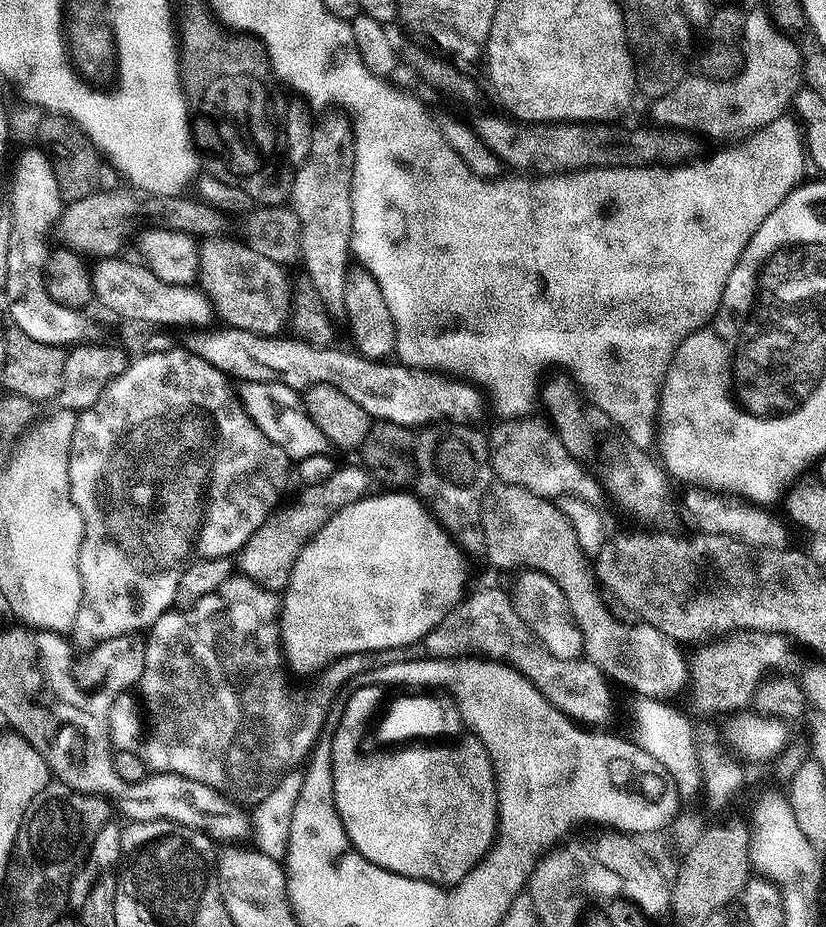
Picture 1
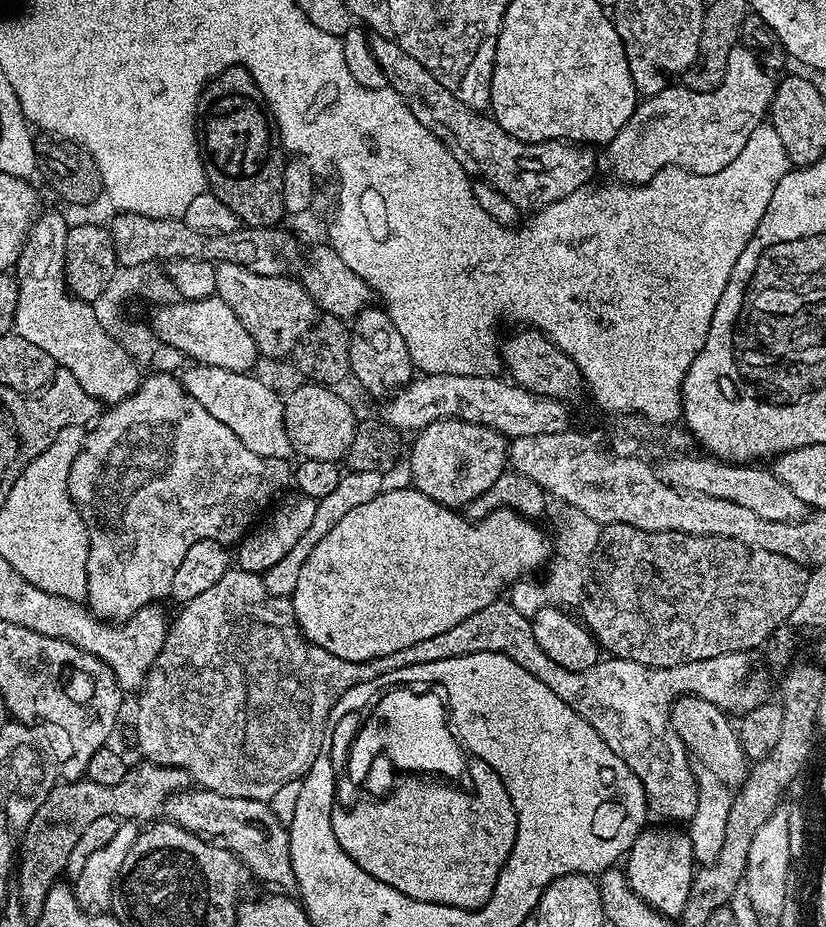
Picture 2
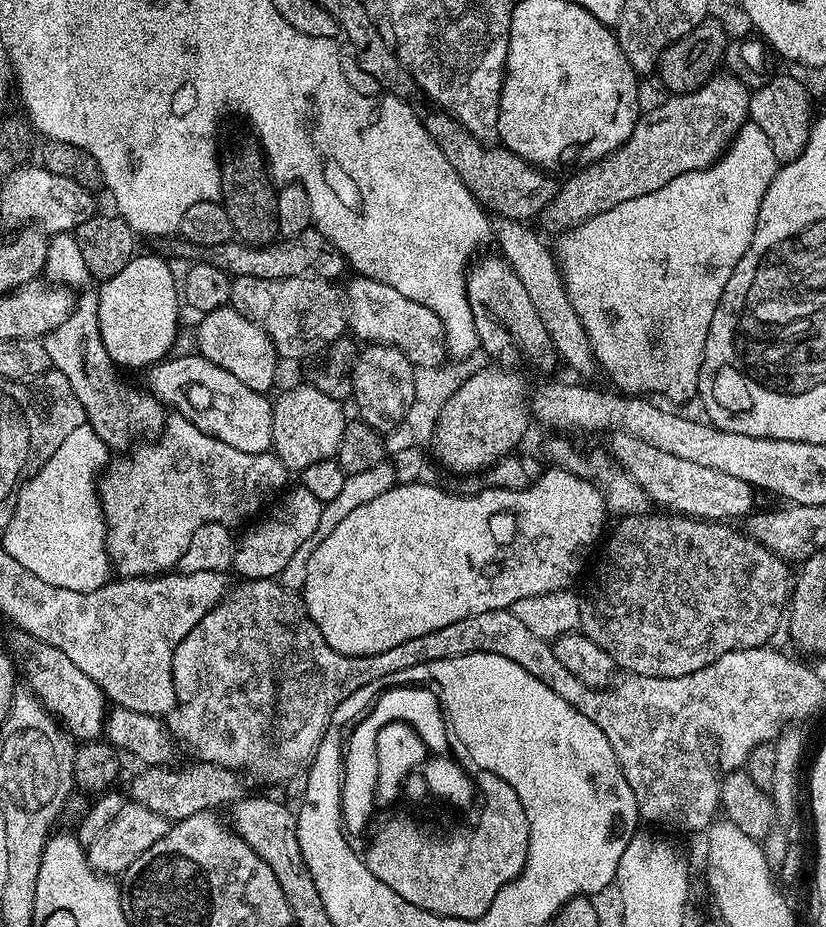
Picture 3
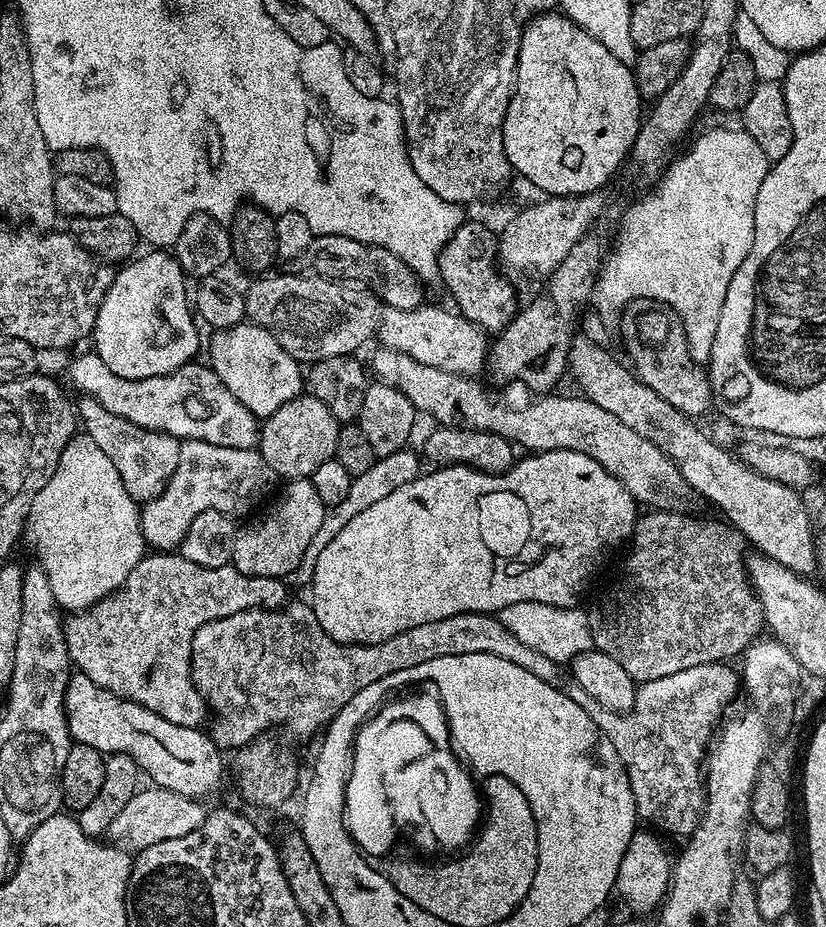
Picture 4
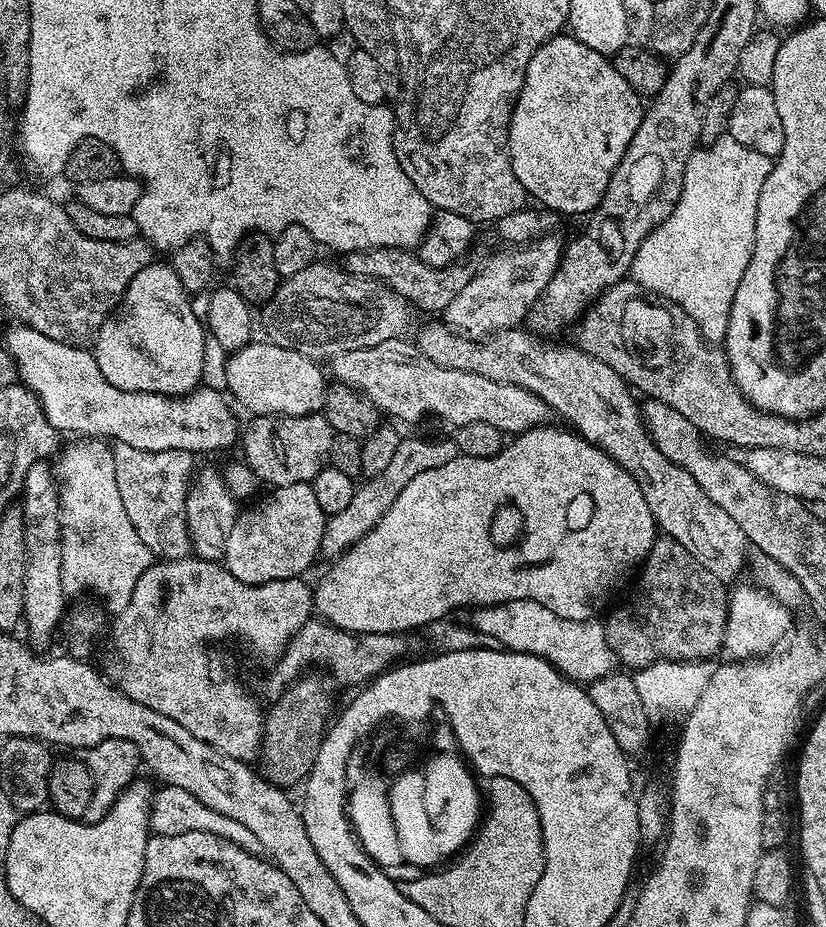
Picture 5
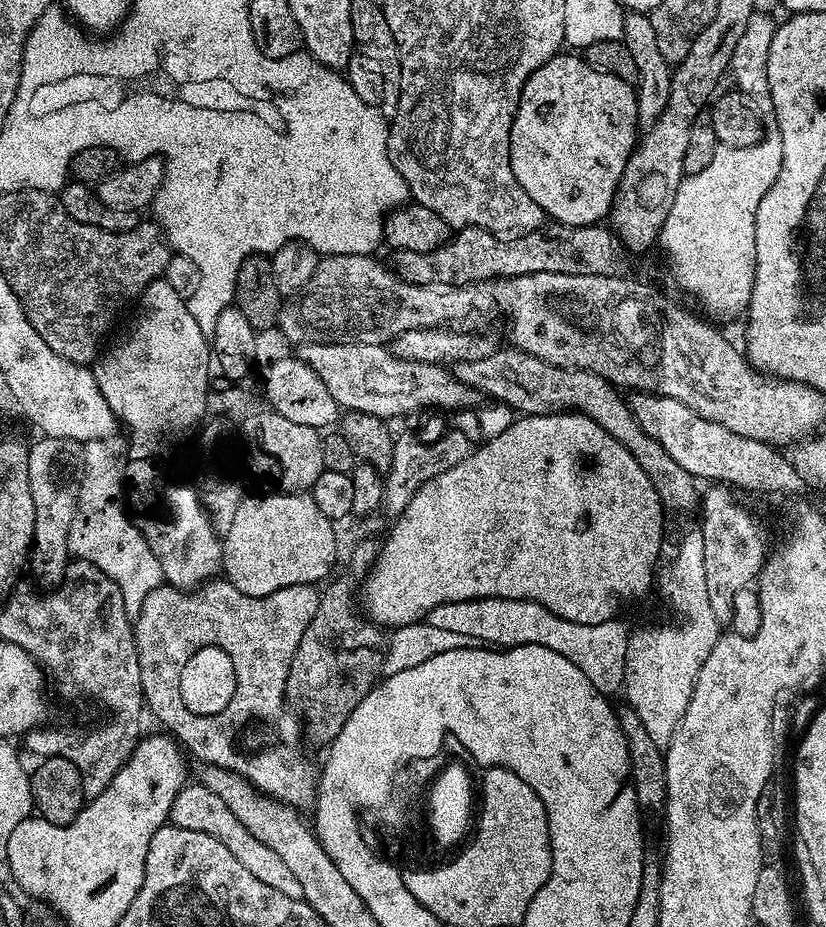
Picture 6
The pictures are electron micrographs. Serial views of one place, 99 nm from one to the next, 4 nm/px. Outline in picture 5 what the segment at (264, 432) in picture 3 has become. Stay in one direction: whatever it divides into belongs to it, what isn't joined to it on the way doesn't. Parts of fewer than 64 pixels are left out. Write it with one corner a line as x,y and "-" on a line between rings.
15,326
8,332
6,347
16,363
19,383
31,390
38,398
44,411
44,417
61,434
80,432
84,438
109,438
119,444
134,446
134,450
147,452
165,452
166,450
186,450
193,454
199,452
216,452
237,443
236,416
232,413
233,405
223,400
212,388
198,386
185,396
163,396
149,392
127,392
118,390
118,386
110,386
106,378
102,378
102,370
98,370
98,362
87,347
75,344
63,344
46,338
46,334
38,334
38,330

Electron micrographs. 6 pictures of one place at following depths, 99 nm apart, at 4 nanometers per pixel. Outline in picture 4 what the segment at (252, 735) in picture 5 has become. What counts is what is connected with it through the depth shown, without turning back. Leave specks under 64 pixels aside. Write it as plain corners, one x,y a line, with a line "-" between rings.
156,552
155,554
145,555
144,559
138,562
138,566
134,566
134,570
130,570
130,578
126,578
126,582
119,590
110,593
105,600
99,600
97,604
91,604
85,611
67,617
64,625
64,638
68,647
69,661
74,665
75,671
86,674
86,678
90,678
90,682
94,682
98,686
102,686
130,702
138,702
138,706
146,706
146,710
154,710
154,714
166,718
166,722
174,722
174,726
190,726
191,728
201,729
209,725
219,713
216,712
215,705
208,700
208,696
205,696
203,688
200,688
200,685
196,683
196,636
199,635
202,627
207,628
208,625
218,618
226,618
250,608
283,608
290,600
288,588
284,584
287,583
283,579
274,576
247,576
232,567
231,564
211,568
210,566
197,566
195,562
190,562
186,558
182,558
172,552

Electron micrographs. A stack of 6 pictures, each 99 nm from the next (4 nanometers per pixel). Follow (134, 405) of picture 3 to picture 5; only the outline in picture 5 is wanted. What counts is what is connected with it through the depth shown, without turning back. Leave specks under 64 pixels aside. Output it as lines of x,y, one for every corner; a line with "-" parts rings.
113,443
114,478
118,478
118,494
126,509
138,538
152,551
153,557
160,560
182,560
192,552
190,534
186,526
186,498
192,470
193,453
186,450
166,450
147,452
134,450
134,446

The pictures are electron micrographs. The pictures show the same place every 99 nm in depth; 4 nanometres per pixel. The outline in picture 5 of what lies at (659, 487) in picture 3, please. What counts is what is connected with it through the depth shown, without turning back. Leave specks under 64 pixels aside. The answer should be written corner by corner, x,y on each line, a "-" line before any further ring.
404,338
378,342
378,346
366,346
362,350
346,350
331,357
332,372
341,384
359,388
381,413
397,416
400,420
420,420
429,412
440,420
449,420
452,426
472,422
486,422
505,434
519,434
531,428
543,428
553,419
554,413
538,394
522,390
522,386
510,386
510,382
494,382
494,378
482,378
482,374
470,374
466,370
450,370
438,366
420,355
415,343
404,341

